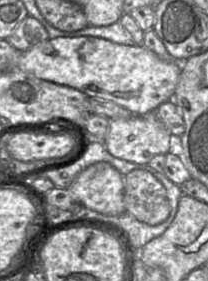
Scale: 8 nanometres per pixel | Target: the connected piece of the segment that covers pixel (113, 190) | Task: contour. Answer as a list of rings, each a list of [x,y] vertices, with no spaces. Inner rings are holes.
[[[96,162],[81,171],[69,187],[75,203],[105,215],[125,212],[124,176],[107,162]]]

